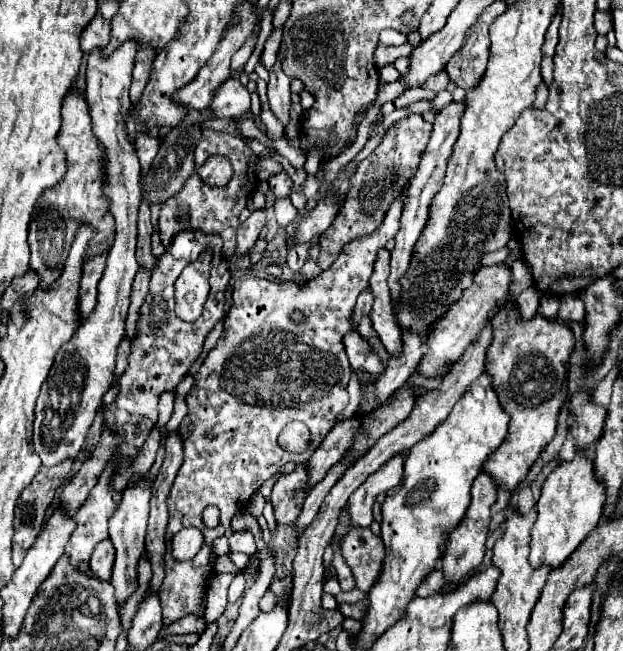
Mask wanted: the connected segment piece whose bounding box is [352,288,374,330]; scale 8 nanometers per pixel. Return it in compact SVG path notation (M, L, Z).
M370 288L362 290L360 296L358 296L358 302L354 306L354 312L352 312L352 328L356 330L356 326L360 324L362 316L368 316L372 312L372 304L374 304L374 294Z

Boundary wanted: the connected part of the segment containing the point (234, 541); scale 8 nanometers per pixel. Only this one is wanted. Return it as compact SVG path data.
M244 530L234 532L228 538L228 546L230 546L230 552L244 552L248 556L254 556L257 552L254 536L250 532L244 532Z

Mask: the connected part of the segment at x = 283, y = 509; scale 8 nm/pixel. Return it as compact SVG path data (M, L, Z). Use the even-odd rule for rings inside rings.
M302 462L290 474L284 474L276 480L270 495L271 505L274 506L274 515L277 523L294 524L302 506L308 484L308 464Z

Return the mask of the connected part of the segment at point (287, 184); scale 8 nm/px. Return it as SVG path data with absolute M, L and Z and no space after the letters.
M282 172L278 176L272 176L268 180L268 184L270 184L270 190L272 190L276 200L290 198L290 194L292 194L292 180L290 180L290 176L286 172Z

